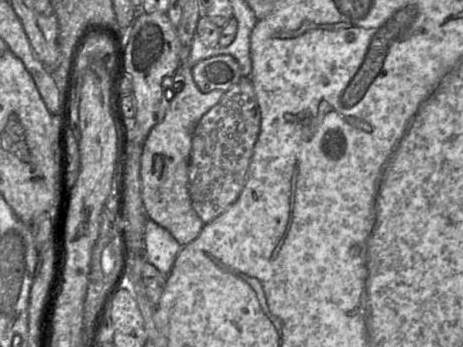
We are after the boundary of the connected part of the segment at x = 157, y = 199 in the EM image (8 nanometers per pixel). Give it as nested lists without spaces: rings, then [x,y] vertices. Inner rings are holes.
[[[182,66],[172,80],[165,94],[169,105],[164,117],[151,129],[143,144],[140,159],[141,197],[148,219],[167,229],[180,245],[185,246],[199,236],[204,226],[192,206],[188,188],[192,136],[203,115],[219,103],[225,92],[201,92],[193,80],[191,66]],[[175,81],[182,82],[182,89],[178,93],[175,93]]]

